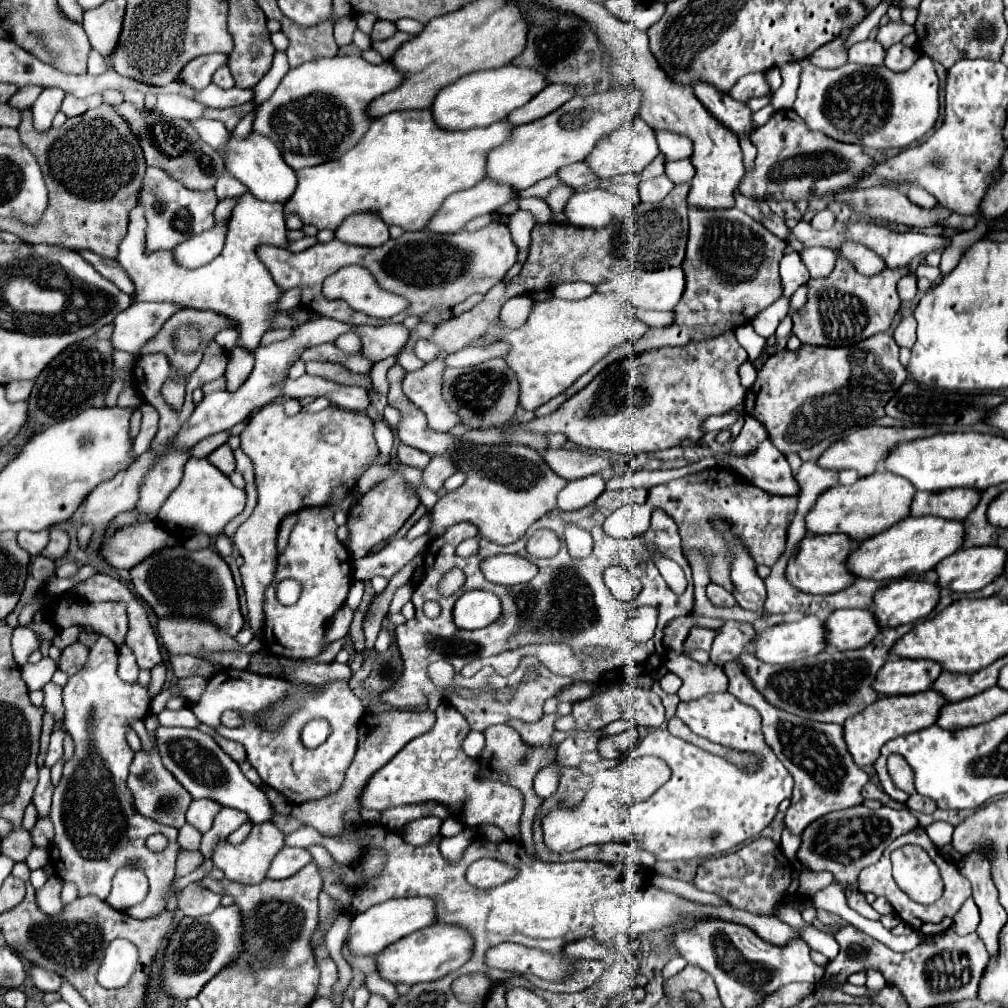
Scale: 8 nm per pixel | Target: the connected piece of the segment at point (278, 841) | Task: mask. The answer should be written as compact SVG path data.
M271 822L253 824L251 834L241 844L229 844L227 840L217 842L217 846L213 850L213 856L211 856L211 862L213 862L215 868L223 870L227 880L241 882L241 884L259 884L265 878L269 862L273 860L273 856L285 846L283 844L283 836L285 834Z

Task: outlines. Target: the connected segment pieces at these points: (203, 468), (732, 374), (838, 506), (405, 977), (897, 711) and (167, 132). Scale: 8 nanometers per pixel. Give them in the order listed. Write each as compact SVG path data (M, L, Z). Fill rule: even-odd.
M189 458L185 464L185 472L181 484L169 494L165 504L159 510L159 520L165 520L165 528L171 534L181 532L203 532L207 536L219 536L227 522L235 518L245 508L245 490L239 490L231 484L231 480L213 468L207 458L197 460Z
M727 330L707 344L697 348L695 356L687 354L687 346L661 346L645 350L637 356L627 356L611 366L607 366L601 374L597 374L581 392L571 396L561 408L545 418L535 418L529 424L517 424L521 428L529 428L541 434L561 432L571 442L595 450L609 450L617 454L643 454L655 450L667 450L677 446L677 440L687 436L693 440L701 440L701 422L713 414L725 414L733 406L745 400L745 388L739 384L737 368L747 360L747 352L735 340L733 330Z
M873 472L871 476L859 478L851 486L833 486L823 492L811 512L807 514L805 528L811 534L847 534L851 540L871 538L895 522L909 516L909 500L913 500L913 488L909 488L907 480L899 476L889 476L889 472Z
M431 924L423 930L417 930L395 944L387 946L377 954L377 972L383 980L391 984L419 984L419 982L435 982L437 978L447 976L449 972L461 968L473 952L473 938L469 932L453 926Z
M925 690L923 694L879 698L877 702L867 706L865 710L849 716L849 720L845 720L845 724L843 724L843 738L845 738L845 744L847 744L849 754L853 756L855 764L869 766L877 760L879 750L885 742L889 742L897 736L911 734L921 728L933 726L937 720L937 708L941 708L941 704L945 704L943 696L939 696L933 690Z
M121 102L115 106L117 112L125 118L131 132L139 138L145 160L149 166L157 166L165 170L173 180L181 182L189 190L209 190L213 188L219 172L223 172L223 162L219 154L205 144L205 162L203 162L203 140L197 134L197 130L187 120L173 120L169 116L163 116L155 110L139 110L131 102Z

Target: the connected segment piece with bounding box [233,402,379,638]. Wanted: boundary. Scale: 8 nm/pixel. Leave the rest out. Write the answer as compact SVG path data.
M271 402L253 412L239 438L241 450L253 460L259 500L253 514L235 532L233 544L243 556L243 566L239 570L249 608L247 624L253 636L261 638L265 626L265 590L273 582L277 570L275 536L281 518L301 508L331 504L337 488L353 490L363 472L377 460L379 448L373 420L363 412L339 406L321 412L301 410L295 416L287 416L281 402Z

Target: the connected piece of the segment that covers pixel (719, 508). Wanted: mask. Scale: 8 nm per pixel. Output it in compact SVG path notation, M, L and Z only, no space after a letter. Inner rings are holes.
M709 468L651 488L647 504L651 508L661 508L675 520L675 524L679 526L683 550L697 550L703 556L707 556L709 580L723 586L725 590L731 590L731 556L727 550L725 536L721 532L715 532L713 528L713 516L725 518L731 524L737 542L741 542L743 548L747 548L755 562L771 566L785 548L785 530L789 526L789 516L795 512L797 498L767 494L765 490L753 486L743 476L731 470Z

